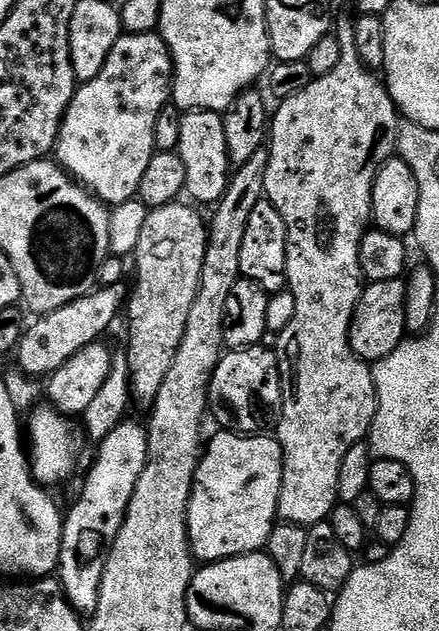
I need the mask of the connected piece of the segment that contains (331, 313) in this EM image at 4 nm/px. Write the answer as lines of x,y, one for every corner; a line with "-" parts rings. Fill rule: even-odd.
338,17
335,22
335,33
339,44
343,48
343,56
339,56
339,64
327,76
313,78
302,91
282,101
271,114
271,133
267,139
269,151
269,163
265,173
264,197
283,216
287,224
287,268
285,280
288,293
293,293
293,315
285,326
285,331
277,338
275,353
277,355
277,367
281,373
281,405
279,417
275,422
275,437
283,448
283,484
279,492
279,504
277,505
277,517
281,522
290,522
296,526
306,528
326,521
333,507
338,505
337,489
339,488
339,467
343,464
343,456
351,452
356,442
365,442
369,436
369,429
373,426
375,412
377,411
377,393
373,383
373,372
370,363
367,363
357,355
349,343
349,325
353,322
353,313
357,302
361,298
363,289
363,275
359,264
359,244
363,240
366,230
370,229
373,213
371,212
371,188
375,184
375,176
379,168
389,158
394,157
399,146
397,127
399,125
399,111
393,103
393,98
385,83
376,73
370,72
363,62
359,60
359,54
355,48
355,32
353,31
354,19

